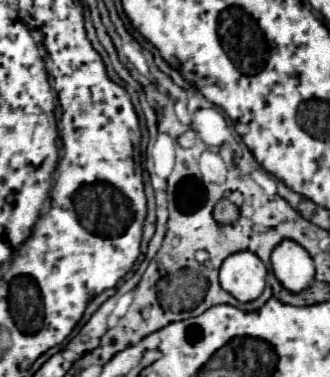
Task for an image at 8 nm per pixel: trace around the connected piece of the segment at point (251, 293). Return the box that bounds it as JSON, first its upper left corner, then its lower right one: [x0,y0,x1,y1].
[219,252,267,302]

